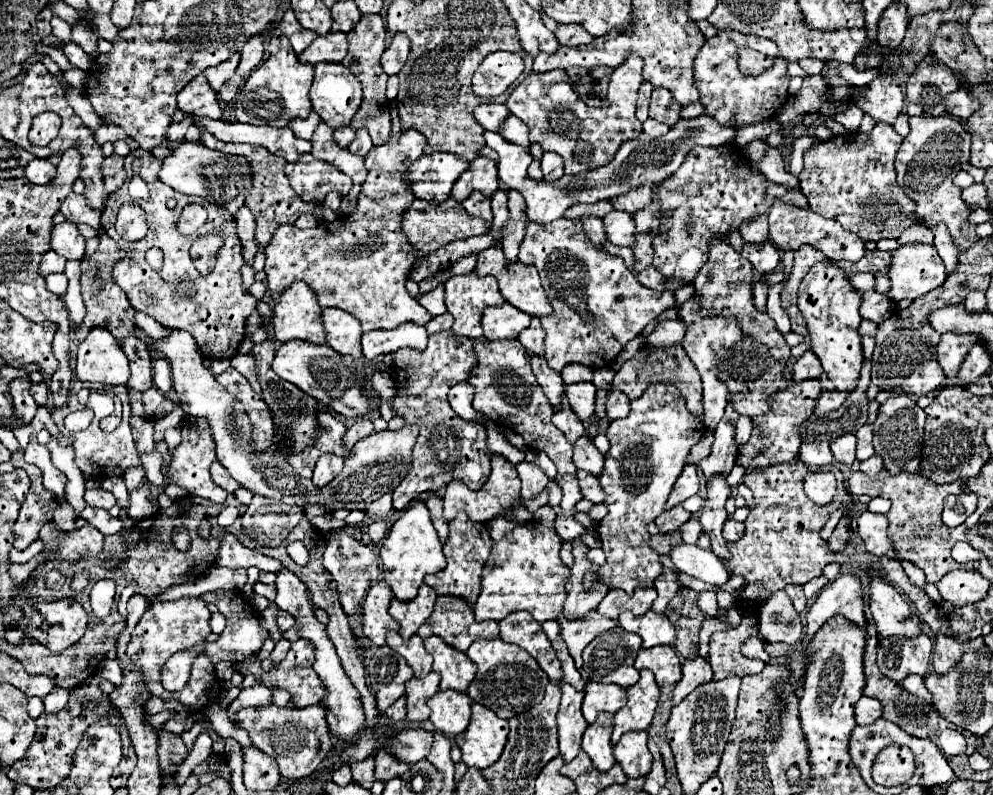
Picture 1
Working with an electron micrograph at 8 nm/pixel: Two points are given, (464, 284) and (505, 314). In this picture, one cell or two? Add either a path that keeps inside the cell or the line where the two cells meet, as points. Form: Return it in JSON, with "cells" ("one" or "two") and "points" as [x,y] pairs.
{"cells":"two","points":[[483,338],[483,327],[481,324],[481,320],[484,311],[488,307],[500,307],[500,305],[503,305],[505,302]]}

